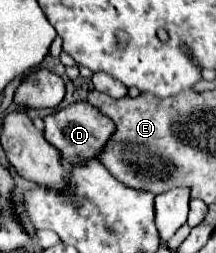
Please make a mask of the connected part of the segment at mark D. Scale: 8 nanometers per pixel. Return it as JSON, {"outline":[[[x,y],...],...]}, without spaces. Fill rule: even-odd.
{"outline":[[[78,101],[74,105],[68,105],[52,115],[48,115],[44,119],[44,125],[46,125],[46,129],[44,129],[46,139],[56,149],[60,149],[62,159],[70,165],[80,165],[84,161],[98,157],[98,153],[102,153],[102,149],[106,147],[106,141],[114,135],[114,123],[86,101]]]}

